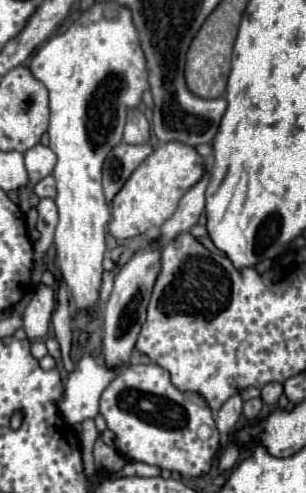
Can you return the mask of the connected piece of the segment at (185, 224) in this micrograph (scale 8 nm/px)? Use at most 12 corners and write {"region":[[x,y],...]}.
{"region":[[208,168],[182,196],[174,216],[160,228],[164,246],[188,232],[204,210]]}

